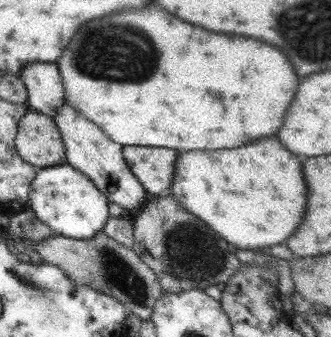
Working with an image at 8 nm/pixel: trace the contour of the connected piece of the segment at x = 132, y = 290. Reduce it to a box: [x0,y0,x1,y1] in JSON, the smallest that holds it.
[17,231,163,320]

